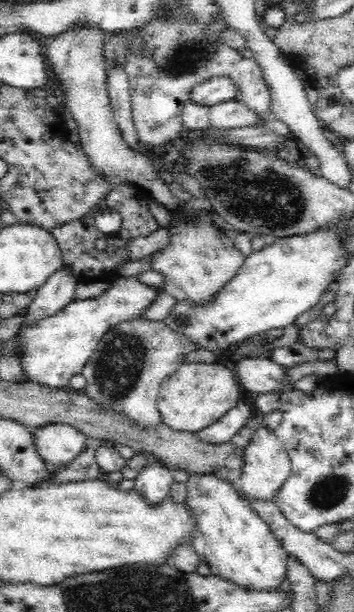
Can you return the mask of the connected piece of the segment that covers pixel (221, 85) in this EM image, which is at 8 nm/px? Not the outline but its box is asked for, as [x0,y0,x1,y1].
[190,76,240,106]

